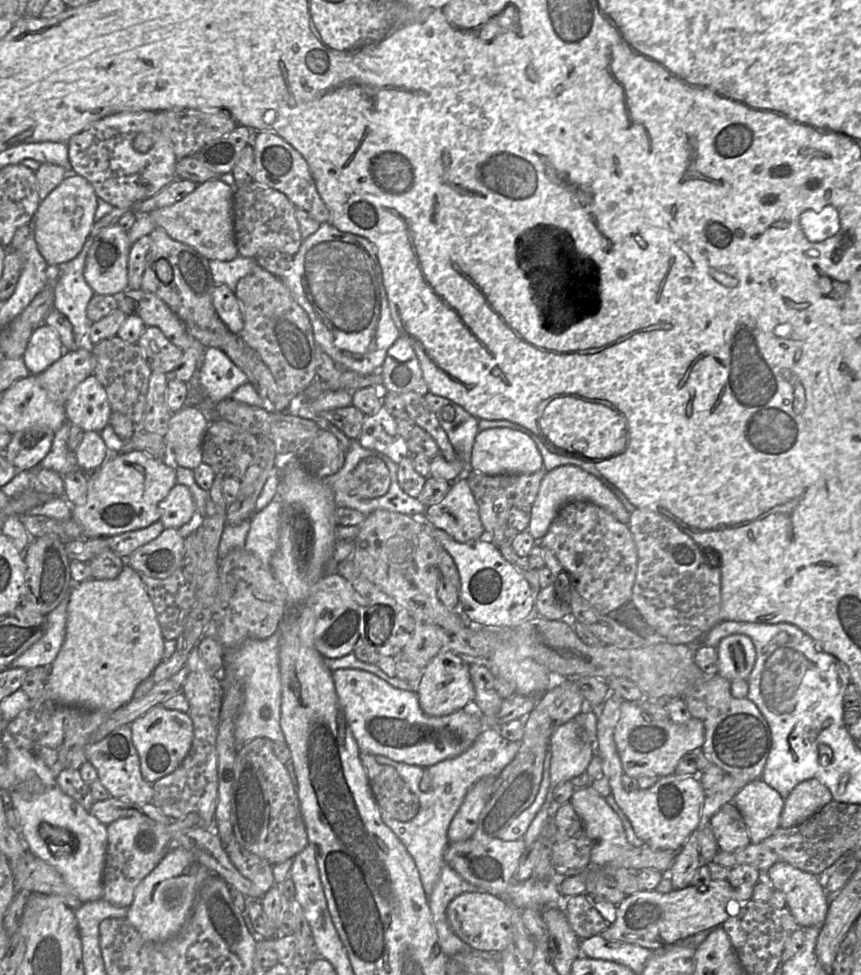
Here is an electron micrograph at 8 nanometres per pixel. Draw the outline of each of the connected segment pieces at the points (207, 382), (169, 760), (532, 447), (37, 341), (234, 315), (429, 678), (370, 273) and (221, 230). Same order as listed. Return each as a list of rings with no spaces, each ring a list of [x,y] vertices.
[[[216,347],[206,348],[199,378],[206,397],[213,402],[231,397],[238,387],[249,382],[246,373]]]
[[[158,704],[131,725],[132,742],[140,759],[143,778],[153,784],[158,779],[172,773],[187,756],[193,741],[193,722],[186,712],[166,709]]]
[[[499,427],[479,431],[472,448],[470,467],[486,475],[530,474],[543,468],[541,452],[525,433]]]
[[[42,324],[32,333],[22,357],[31,374],[38,375],[63,354],[64,346],[57,330]]]
[[[225,284],[216,285],[212,300],[215,310],[222,322],[232,333],[240,335],[244,327],[244,318],[234,291]]]
[[[441,651],[423,670],[416,685],[419,705],[423,712],[430,716],[445,716],[463,709],[474,701],[475,690],[469,672],[470,663],[462,656],[451,651]]]
[[[322,223],[315,233],[302,241],[298,252],[293,256],[292,266],[280,279],[307,312],[317,346],[342,369],[361,375],[381,369],[388,349],[400,337],[400,332],[390,314],[376,248],[369,240],[342,232],[331,223]]]
[[[218,177],[199,184],[182,200],[149,213],[156,224],[174,240],[189,245],[208,260],[231,261],[238,255],[233,222],[234,188]]]

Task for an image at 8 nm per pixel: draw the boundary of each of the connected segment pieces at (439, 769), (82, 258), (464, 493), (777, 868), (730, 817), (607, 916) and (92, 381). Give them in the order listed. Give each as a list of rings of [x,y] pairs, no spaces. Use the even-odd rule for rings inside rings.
[[[487,728],[480,732],[465,752],[429,767],[398,762],[386,756],[375,755],[378,763],[394,767],[419,799],[419,811],[409,821],[394,819],[384,809],[381,809],[381,817],[412,856],[427,897],[432,893],[442,869],[447,865],[444,853],[449,845],[448,828],[467,792],[479,779],[487,776],[497,777],[503,768],[514,759],[520,744],[521,742],[502,737],[494,728]],[[426,770],[431,778],[432,786],[429,791],[424,792],[420,790],[419,783]]]
[[[88,237],[74,259],[58,265],[60,275],[55,287],[54,308],[71,322],[77,346],[88,344],[88,335],[93,323],[87,316],[87,307],[95,292],[85,280],[84,268],[94,239]]]
[[[466,478],[452,482],[445,498],[428,506],[425,514],[431,525],[458,542],[467,543],[485,537],[478,505]]]
[[[777,862],[762,878],[785,895],[786,907],[801,928],[822,927],[828,912],[828,897],[817,876],[786,862]]]
[[[732,802],[724,804],[712,817],[710,827],[720,851],[733,852],[750,844],[747,826]]]
[[[586,894],[566,898],[564,906],[568,922],[580,940],[601,934],[616,920],[617,905],[595,902]]]
[[[91,374],[74,389],[65,403],[65,412],[70,423],[86,432],[100,433],[109,425],[113,411],[103,385]]]

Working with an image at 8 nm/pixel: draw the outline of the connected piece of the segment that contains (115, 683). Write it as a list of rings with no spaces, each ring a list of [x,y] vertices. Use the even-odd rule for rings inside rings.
[[[125,564],[115,579],[91,578],[76,583],[69,593],[65,640],[50,667],[46,692],[61,705],[114,712],[133,698],[136,687],[164,661],[164,641],[146,587],[131,566]]]

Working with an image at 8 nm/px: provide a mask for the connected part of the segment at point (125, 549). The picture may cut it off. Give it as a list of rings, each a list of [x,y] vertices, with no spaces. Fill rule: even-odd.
[[[161,521],[148,527],[106,537],[109,549],[122,559],[127,559],[137,548],[157,538],[165,530]]]

